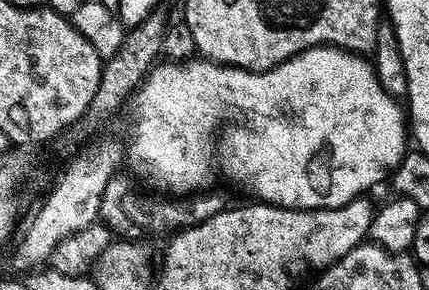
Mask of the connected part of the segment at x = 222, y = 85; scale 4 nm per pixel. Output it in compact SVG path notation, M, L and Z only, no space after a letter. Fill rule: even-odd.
M314 45L311 49L306 49L300 53L295 53L287 61L282 61L277 67L267 69L263 73L253 73L250 69L236 69L233 65L221 65L217 61L208 61L206 59L192 59L189 61L181 61L178 63L159 63L151 69L150 73L143 78L142 84L139 85L137 92L134 94L133 102L135 101L135 122L131 125L131 138L125 141L125 157L126 160L131 160L131 165L140 173L143 177L148 177L151 181L156 181L163 189L172 189L172 194L175 195L195 195L207 185L207 152L210 151L211 145L215 145L215 165L219 168L219 173L227 181L236 181L239 185L244 185L245 188L251 189L252 198L258 199L264 205L284 205L287 209L332 209L333 207L341 207L345 203L354 201L355 198L364 196L374 185L379 185L388 180L391 174L398 169L399 165L403 161L404 153L408 152L409 149L409 125L405 120L405 109L402 104L396 98L389 96L381 83L377 79L375 74L374 64L366 56L350 53L347 49L339 49L336 45Z

